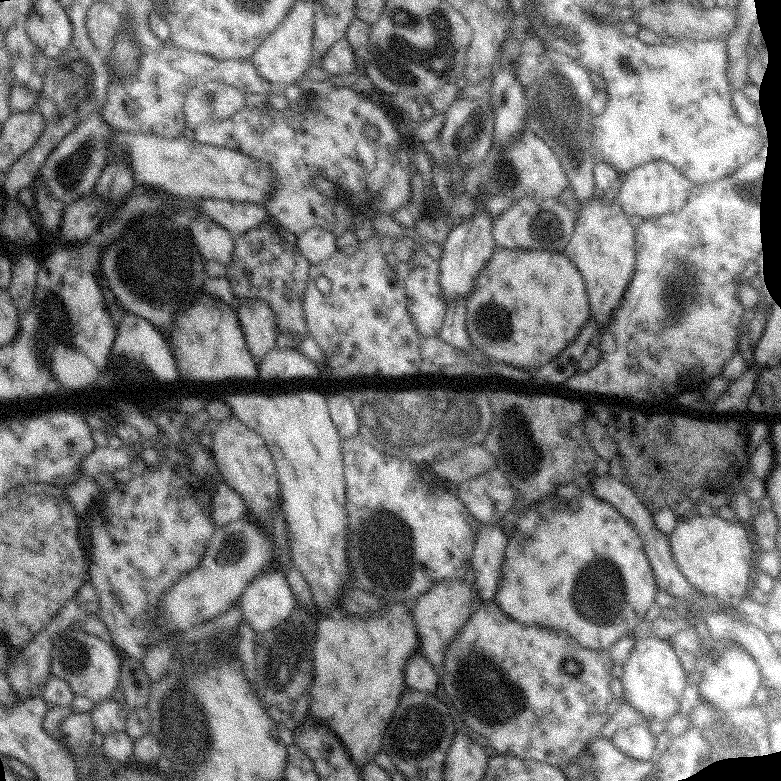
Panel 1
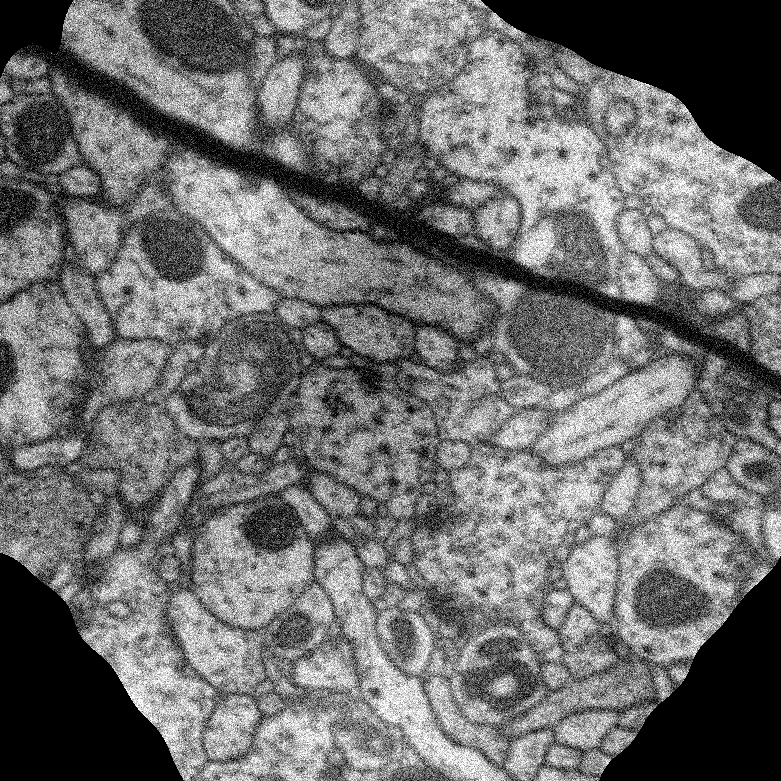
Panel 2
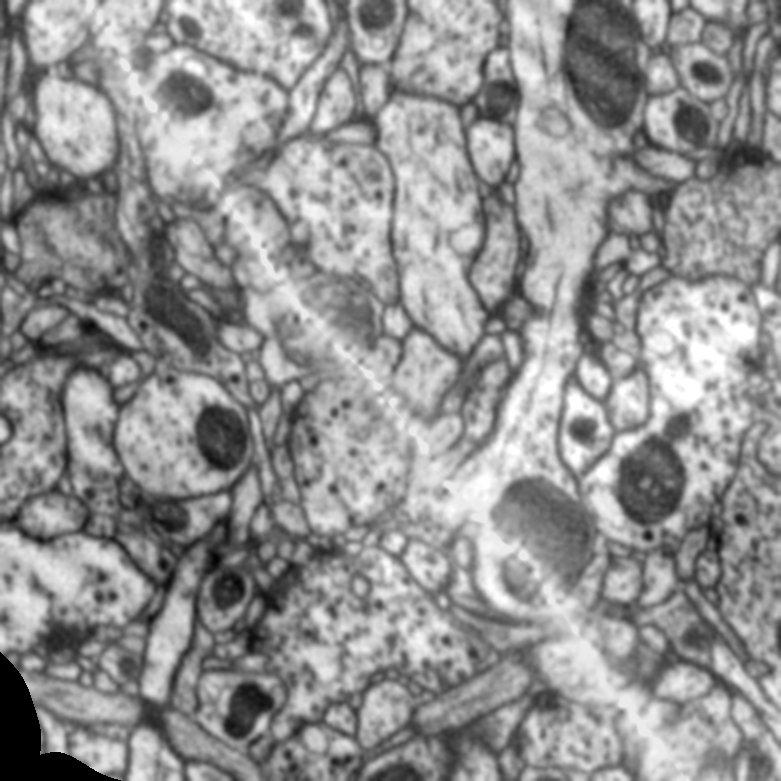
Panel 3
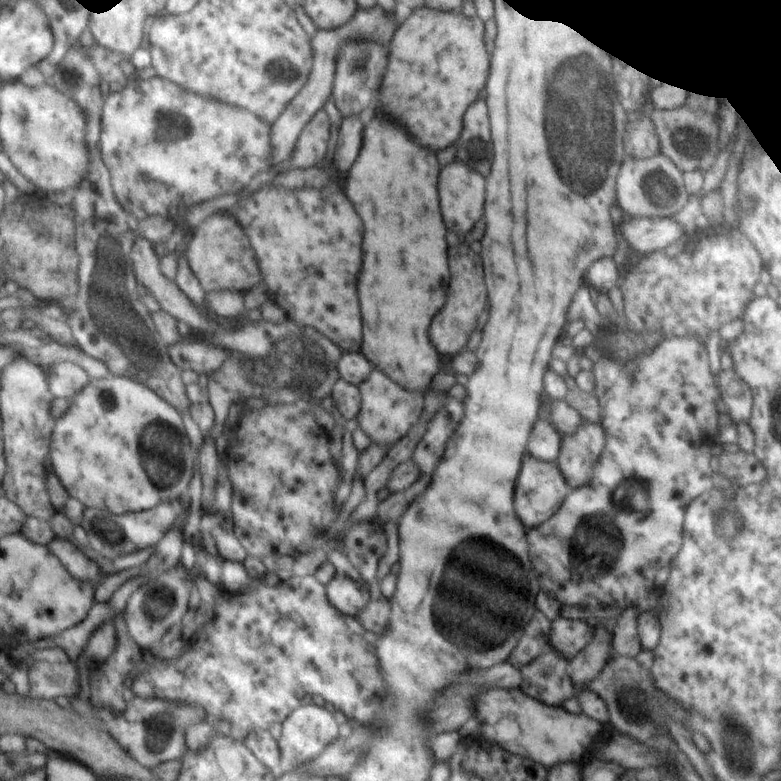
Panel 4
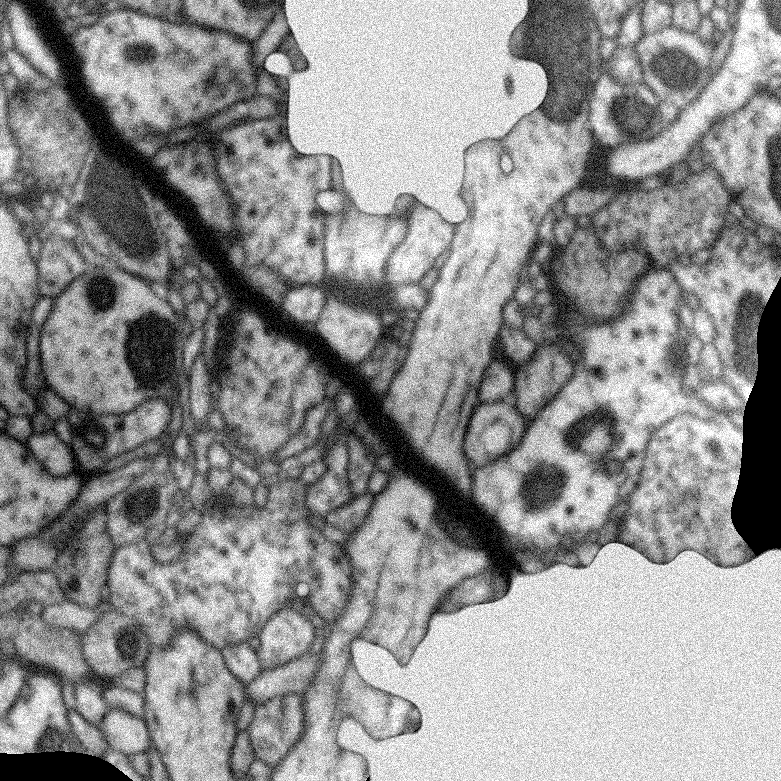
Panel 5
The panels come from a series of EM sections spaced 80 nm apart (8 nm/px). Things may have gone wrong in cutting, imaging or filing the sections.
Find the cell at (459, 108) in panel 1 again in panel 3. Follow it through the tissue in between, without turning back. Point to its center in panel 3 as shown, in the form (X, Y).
(226, 592)

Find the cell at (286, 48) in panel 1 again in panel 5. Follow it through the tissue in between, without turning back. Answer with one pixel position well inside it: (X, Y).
(288, 636)

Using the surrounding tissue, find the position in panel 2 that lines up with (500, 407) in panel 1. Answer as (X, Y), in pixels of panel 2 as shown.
(183, 429)

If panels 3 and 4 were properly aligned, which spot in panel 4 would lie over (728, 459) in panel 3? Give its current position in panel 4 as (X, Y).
(678, 529)

